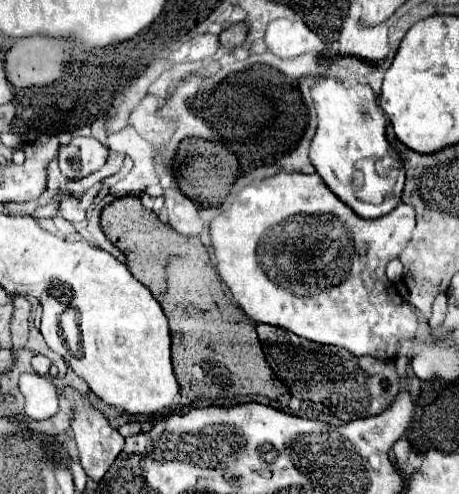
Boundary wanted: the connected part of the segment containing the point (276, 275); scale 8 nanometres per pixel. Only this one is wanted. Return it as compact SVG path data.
M279 172L275 176L269 176L269 178L263 178L259 182L253 182L249 186L245 186L237 194L235 202L225 212L221 212L217 218L213 218L213 222L211 222L211 240L213 240L213 254L215 254L219 276L227 284L227 288L231 290L235 302L245 310L245 314L251 320L289 330L289 332L293 332L293 334L297 334L297 336L301 336L305 340L311 340L311 342L341 346L341 348L349 350L353 356L373 356L373 358L381 358L381 360L395 360L399 342L401 340L411 340L411 338L417 336L419 316L411 308L409 302L405 302L403 298L397 296L395 286L385 276L385 266L387 266L387 262L391 262L393 258L397 258L401 254L405 244L411 240L413 228L415 228L415 208L411 204L401 202L393 212L389 212L389 214L385 214L381 218L365 220L365 218L357 216L349 206L341 204L341 200L333 198L333 192L329 192L325 188L325 184L323 184L323 180L319 176L301 174L301 172Z

